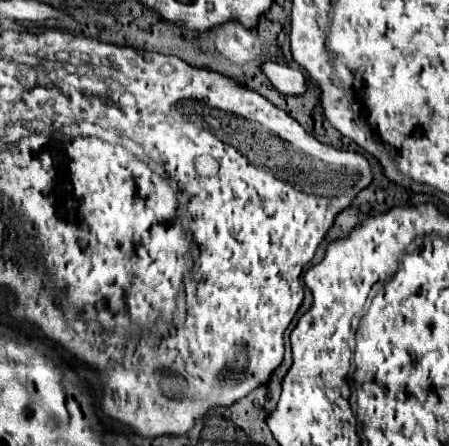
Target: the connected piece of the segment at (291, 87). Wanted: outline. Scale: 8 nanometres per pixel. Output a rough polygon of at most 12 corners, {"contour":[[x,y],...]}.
{"contour":[[280,63],[262,67],[268,81],[286,95],[306,91],[304,75]]}

